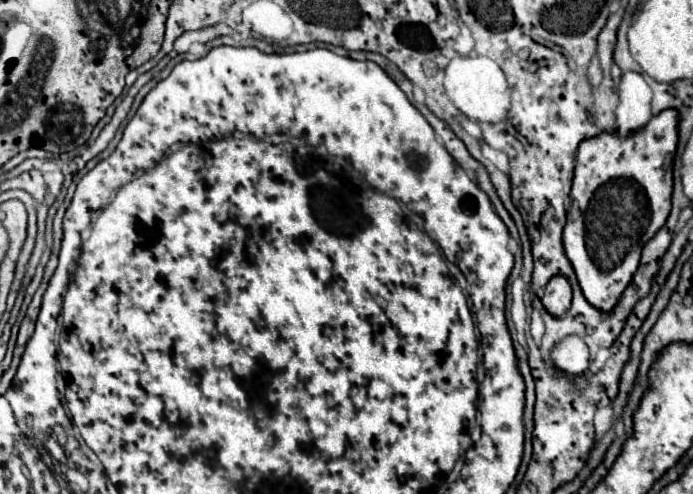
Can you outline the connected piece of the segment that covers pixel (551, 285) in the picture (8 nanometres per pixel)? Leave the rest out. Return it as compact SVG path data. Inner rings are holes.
M553 276L547 286L543 288L541 296L543 306L549 310L553 316L561 316L569 306L571 306L571 284L565 276Z

